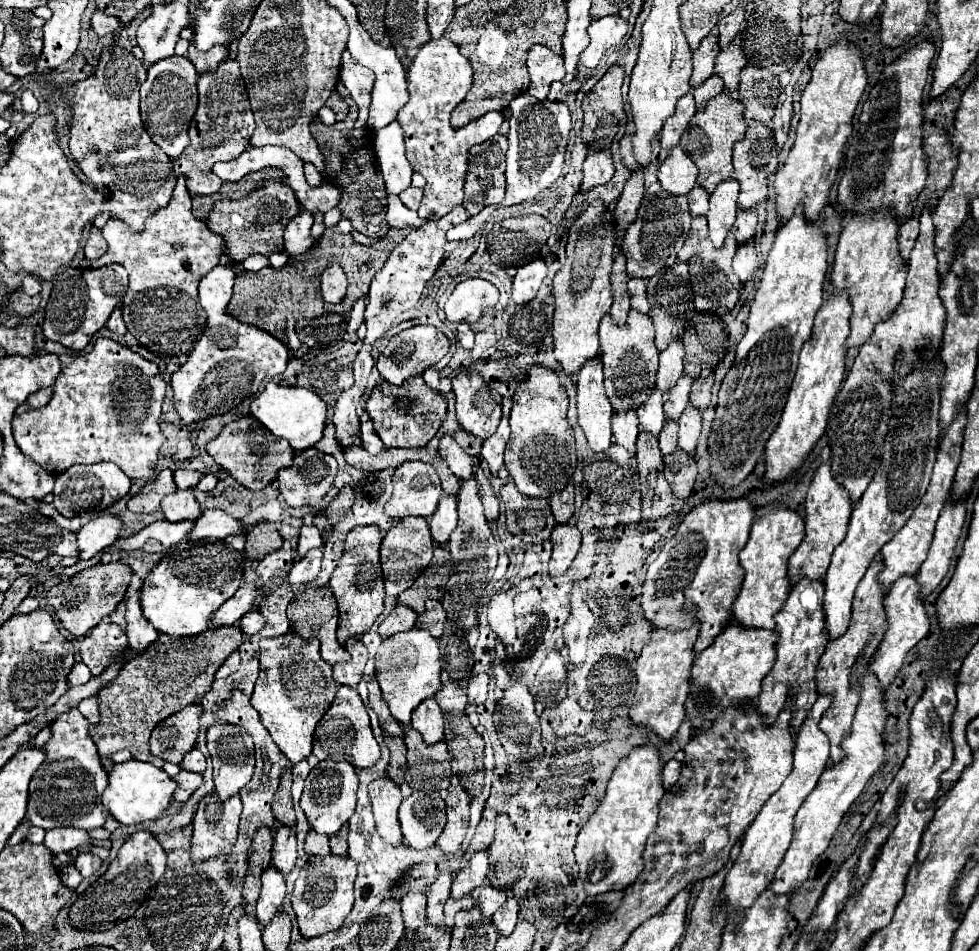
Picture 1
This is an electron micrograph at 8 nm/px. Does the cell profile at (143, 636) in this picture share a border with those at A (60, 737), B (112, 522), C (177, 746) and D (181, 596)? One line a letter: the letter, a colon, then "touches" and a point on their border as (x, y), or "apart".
A: apart
B: apart
C: apart
D: touches (145, 615)

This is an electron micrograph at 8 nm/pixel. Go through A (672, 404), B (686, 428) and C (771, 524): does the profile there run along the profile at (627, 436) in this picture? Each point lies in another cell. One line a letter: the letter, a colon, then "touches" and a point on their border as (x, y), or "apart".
A: apart
B: apart
C: apart

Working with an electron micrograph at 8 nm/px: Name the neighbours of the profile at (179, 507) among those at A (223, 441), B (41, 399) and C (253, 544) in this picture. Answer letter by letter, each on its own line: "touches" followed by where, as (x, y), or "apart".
A: apart
B: apart
C: apart

